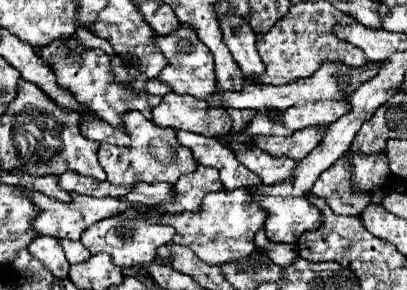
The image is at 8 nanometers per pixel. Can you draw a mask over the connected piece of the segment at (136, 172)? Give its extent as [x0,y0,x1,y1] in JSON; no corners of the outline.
[98,111,198,185]

